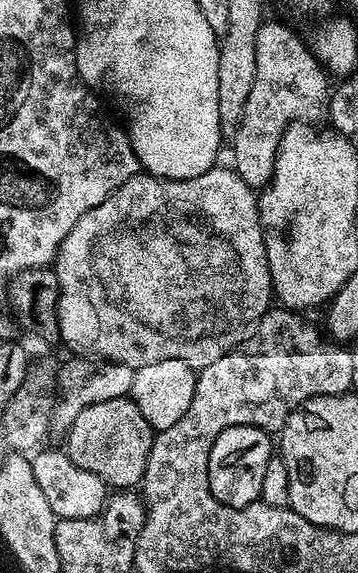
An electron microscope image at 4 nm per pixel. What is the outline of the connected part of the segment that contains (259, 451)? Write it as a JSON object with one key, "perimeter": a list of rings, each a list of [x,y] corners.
{"perimeter":[[[240,425],[224,430],[220,434],[220,438],[216,438],[216,442],[212,442],[212,450],[208,454],[208,486],[210,487],[210,492],[224,506],[243,508],[249,504],[259,503],[262,487],[264,486],[264,473],[268,471],[268,462],[276,452],[275,441],[273,444],[270,440],[273,440],[271,433],[267,432],[265,428]]]}

